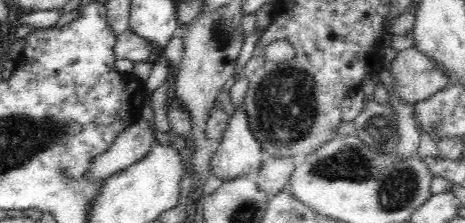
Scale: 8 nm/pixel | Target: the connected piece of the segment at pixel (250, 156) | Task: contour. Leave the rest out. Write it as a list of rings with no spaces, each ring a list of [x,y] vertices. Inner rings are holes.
[[[245,107],[238,109],[228,122],[230,125],[223,132],[222,141],[211,157],[211,173],[223,182],[240,175],[254,178],[265,154],[261,143],[250,131]]]

